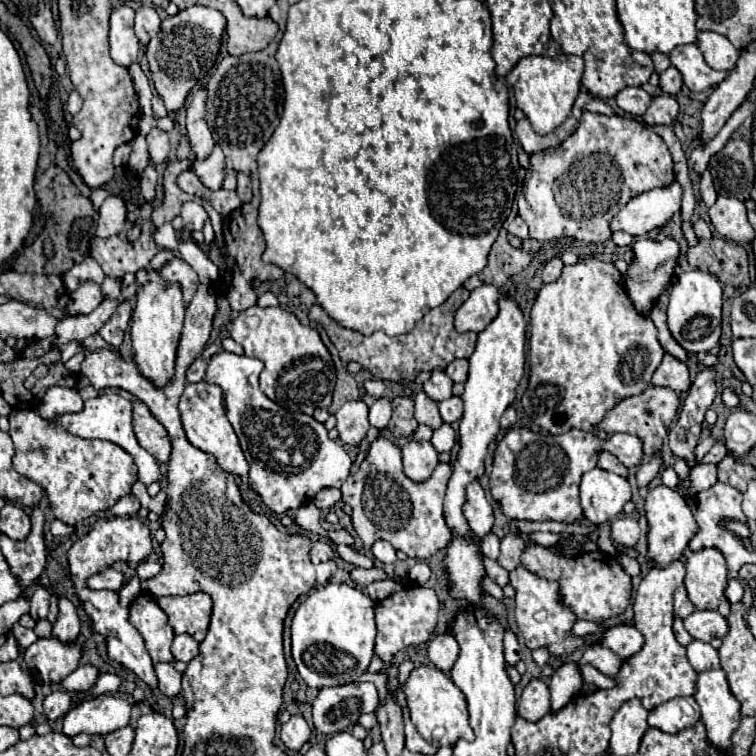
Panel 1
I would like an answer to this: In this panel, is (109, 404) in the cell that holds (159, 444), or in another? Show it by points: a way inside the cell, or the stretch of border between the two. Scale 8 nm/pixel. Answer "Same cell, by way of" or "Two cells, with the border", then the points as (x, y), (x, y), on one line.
Two cells, with the border (133, 404), (132, 426), (137, 441), (139, 442), (139, 445), (141, 445), (141, 447), (143, 447), (145, 451), (148, 451), (160, 464)

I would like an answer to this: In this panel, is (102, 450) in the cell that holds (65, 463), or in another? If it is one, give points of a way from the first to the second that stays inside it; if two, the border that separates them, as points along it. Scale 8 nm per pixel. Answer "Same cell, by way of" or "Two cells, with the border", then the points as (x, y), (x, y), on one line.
Same cell, by way of (65, 464), (96, 462)

